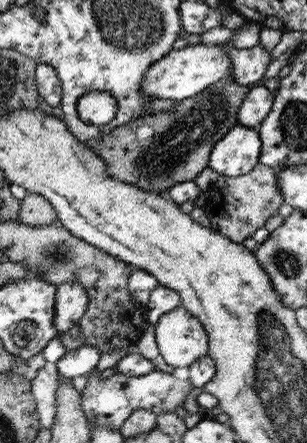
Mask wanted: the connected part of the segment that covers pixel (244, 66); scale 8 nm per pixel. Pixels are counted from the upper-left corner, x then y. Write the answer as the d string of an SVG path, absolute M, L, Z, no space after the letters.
M228 43L219 44L231 56L234 81L241 86L253 86L264 76L269 66L270 53L261 44L247 49L238 49Z

